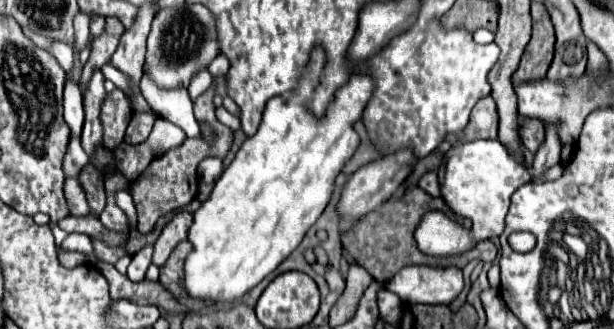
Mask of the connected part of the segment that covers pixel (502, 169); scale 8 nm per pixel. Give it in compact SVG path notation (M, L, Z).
M480 139L470 141L464 145L454 145L444 163L438 169L438 179L442 187L442 197L446 205L462 217L472 219L472 231L478 233L478 239L492 239L498 237L506 227L506 213L510 207L512 193L520 187L530 183L530 169L520 163L506 145L498 139Z

